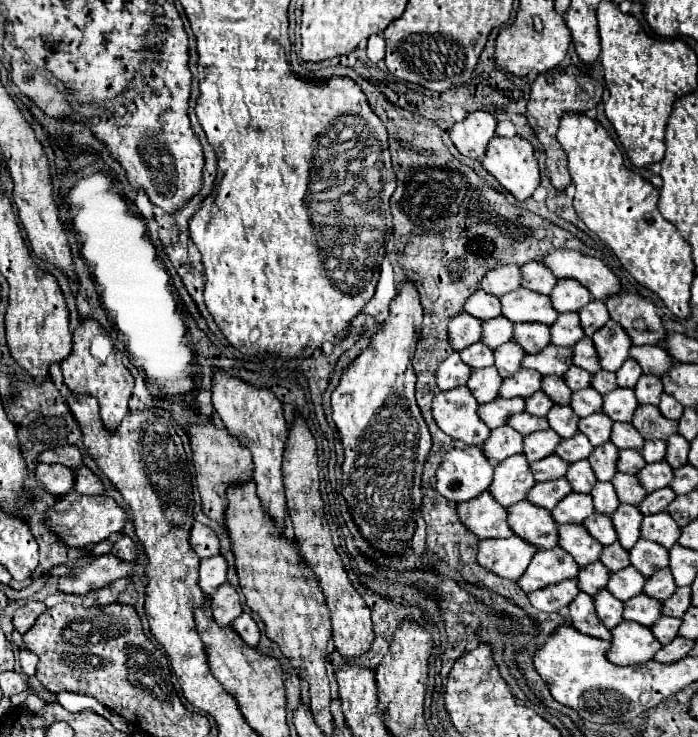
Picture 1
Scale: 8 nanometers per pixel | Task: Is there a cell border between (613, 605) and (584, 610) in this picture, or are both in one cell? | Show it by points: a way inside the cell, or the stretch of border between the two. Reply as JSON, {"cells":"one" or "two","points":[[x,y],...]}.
{"cells":"two","points":[[593,597],[595,611],[598,615],[598,618],[604,623],[604,626],[606,626],[606,628],[610,629]]}

